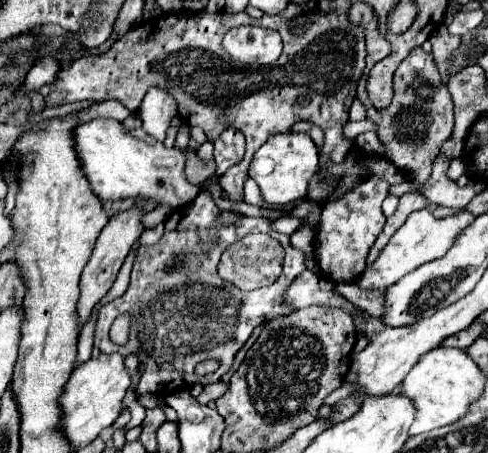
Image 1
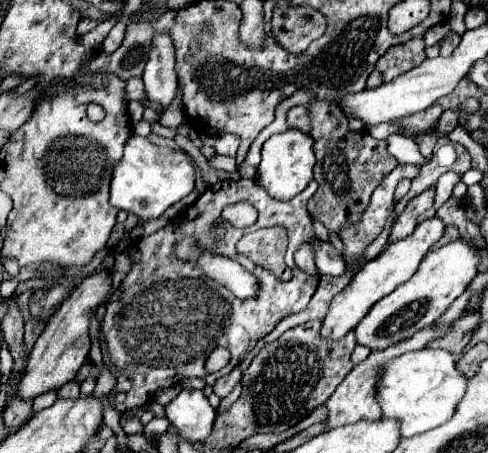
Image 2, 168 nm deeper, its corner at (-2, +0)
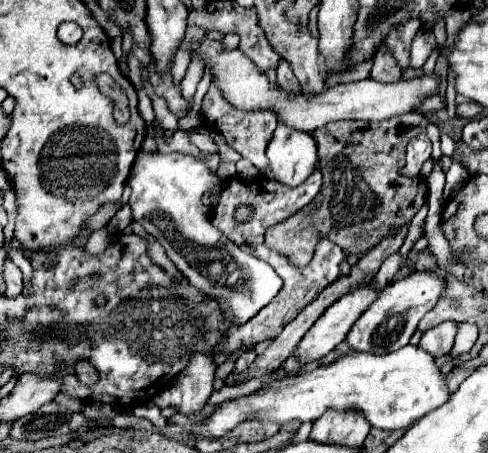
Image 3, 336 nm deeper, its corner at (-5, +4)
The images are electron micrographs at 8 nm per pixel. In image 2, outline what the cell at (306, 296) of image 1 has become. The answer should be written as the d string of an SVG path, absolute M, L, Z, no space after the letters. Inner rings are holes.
M439 325L437 329L425 327L425 329L417 331L411 339L405 339L405 341L401 341L401 343L397 343L397 345L391 345L391 347L385 349L385 351L373 351L363 363L355 365L353 371L341 381L341 385L337 387L337 391L335 391L335 393L329 397L329 401L325 403L325 405L327 405L327 411L329 411L327 421L325 421L327 431L329 431L329 429L335 429L335 427L341 427L341 425L357 423L357 421L361 421L361 419L367 419L367 421L379 419L379 417L381 417L381 409L379 409L379 405L377 405L377 395L375 395L375 393L377 393L375 387L377 387L377 377L379 377L379 375L377 375L379 365L383 365L385 361L389 361L389 359L393 359L393 357L399 357L401 353L417 351L417 349L427 347L427 343L429 343L431 339L437 339L437 337L441 337L443 333L447 333L449 327L451 327L451 325Z

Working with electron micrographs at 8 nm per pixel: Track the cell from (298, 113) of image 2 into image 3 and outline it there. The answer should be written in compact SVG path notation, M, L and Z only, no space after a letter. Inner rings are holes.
M282 59L280 65L278 65L278 69L276 69L276 73L278 73L278 83L280 83L280 87L286 93L290 93L290 95L298 95L300 93L300 85L298 85L298 81L296 81L296 77L294 77L288 61Z

